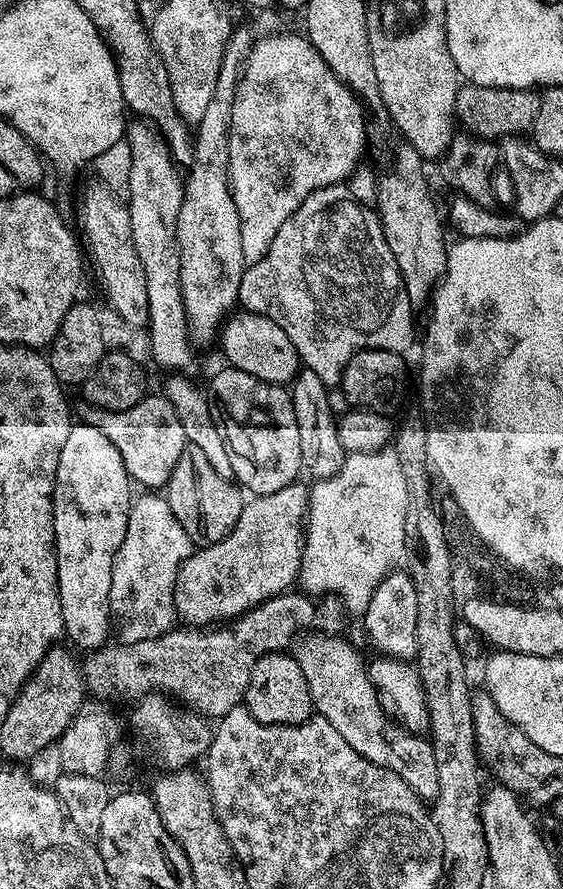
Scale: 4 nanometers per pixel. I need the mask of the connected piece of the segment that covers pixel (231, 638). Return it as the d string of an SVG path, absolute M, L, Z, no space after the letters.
M289 590L263 600L256 608L223 626L176 626L170 632L146 638L146 642L116 642L105 646L83 661L87 691L96 698L167 694L209 718L225 716L234 706L244 703L250 674L258 658L291 649L297 639L296 632L315 630L320 634L336 634L341 631L345 605L336 598L321 599L324 600L321 604L312 600L315 599L303 591Z

